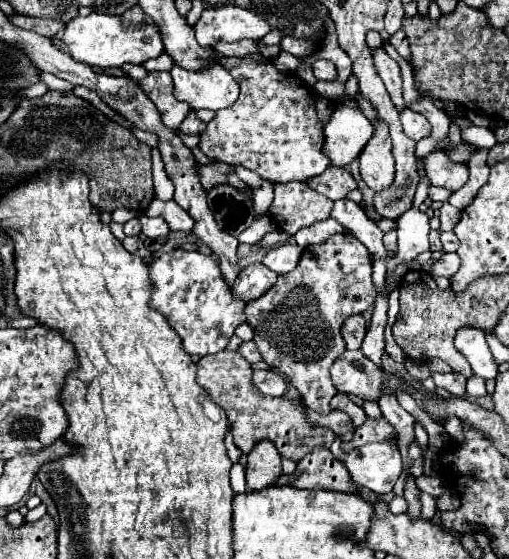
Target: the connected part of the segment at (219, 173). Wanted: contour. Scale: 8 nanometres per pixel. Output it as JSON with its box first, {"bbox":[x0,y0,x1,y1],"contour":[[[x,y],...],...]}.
{"bbox":[198,161,232,189],"contour":[[[214,161],[210,165],[198,165],[198,171],[200,171],[200,177],[202,177],[202,187],[204,189],[210,189],[210,187],[214,187],[218,183],[226,183],[226,177],[224,175],[228,171],[232,171],[232,167],[226,165],[226,163]]]}

